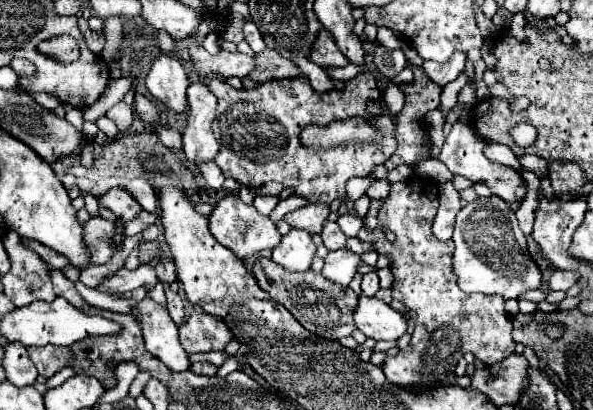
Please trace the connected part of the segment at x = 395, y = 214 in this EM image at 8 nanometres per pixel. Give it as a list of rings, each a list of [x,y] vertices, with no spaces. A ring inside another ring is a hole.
[[[393,183],[389,197],[383,201],[379,209],[379,221],[397,235],[395,243],[389,243],[385,239],[385,233],[381,229],[361,229],[359,239],[371,241],[377,249],[377,253],[393,255],[391,273],[395,277],[393,289],[403,293],[403,305],[415,315],[415,331],[411,337],[411,343],[405,351],[399,351],[395,357],[385,357],[383,361],[383,373],[387,381],[395,387],[409,387],[409,389],[437,389],[453,385],[455,381],[455,367],[459,357],[463,357],[463,351],[471,351],[475,357],[491,366],[505,357],[509,357],[515,349],[515,341],[511,337],[511,319],[507,317],[503,309],[503,297],[501,295],[483,295],[483,293],[463,293],[457,287],[457,279],[453,275],[451,257],[453,257],[453,241],[439,241],[433,237],[431,225],[437,215],[437,187],[419,187],[419,183]]]

